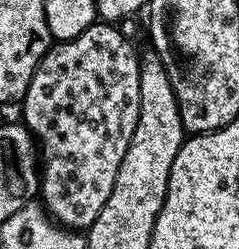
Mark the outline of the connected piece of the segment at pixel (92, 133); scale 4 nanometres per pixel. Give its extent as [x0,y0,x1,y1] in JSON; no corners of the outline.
[19,23,141,231]

